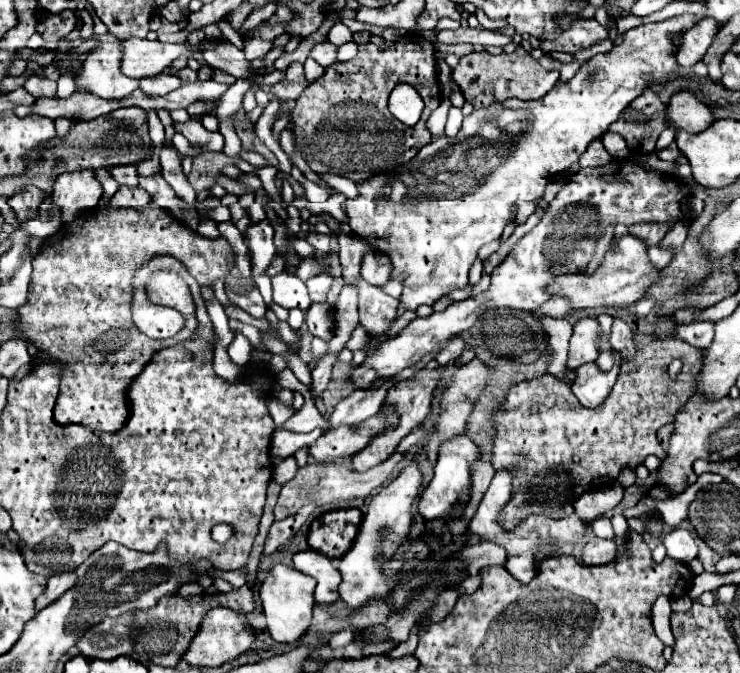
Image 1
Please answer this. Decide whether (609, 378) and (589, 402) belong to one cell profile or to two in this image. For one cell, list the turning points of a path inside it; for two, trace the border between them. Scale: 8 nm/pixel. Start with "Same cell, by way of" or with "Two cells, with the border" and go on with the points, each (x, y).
Same cell, by way of (600, 389)

